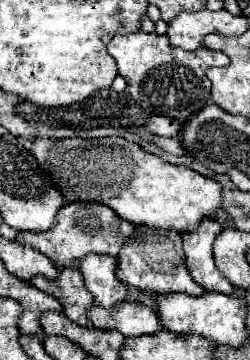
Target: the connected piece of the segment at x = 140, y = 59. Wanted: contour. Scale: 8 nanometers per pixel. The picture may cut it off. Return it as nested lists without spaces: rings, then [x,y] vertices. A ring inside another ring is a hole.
[[[134,32],[134,34],[116,34],[110,44],[108,44],[108,54],[116,60],[118,64],[118,74],[126,80],[126,92],[136,100],[136,102],[154,102],[154,110],[158,116],[168,116],[184,122],[190,118],[190,114],[196,114],[210,102],[210,80],[206,78],[206,70],[214,66],[228,66],[228,58],[222,52],[212,52],[208,48],[196,50],[196,52],[186,52],[182,48],[174,48],[168,42],[168,36],[158,36],[156,32],[146,34],[146,32]]]

